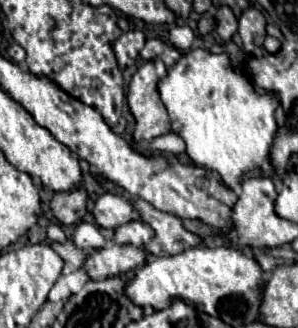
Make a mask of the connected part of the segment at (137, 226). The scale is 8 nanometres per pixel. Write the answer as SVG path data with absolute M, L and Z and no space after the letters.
M131 220L119 226L113 236L117 244L131 244L131 246L143 246L151 238L153 238L153 230L149 230L149 226L145 226L145 222L141 220Z

